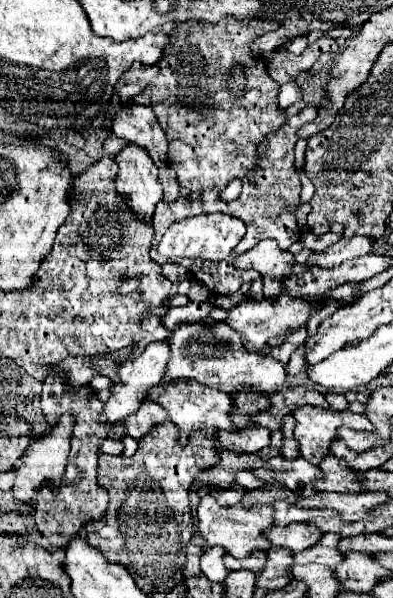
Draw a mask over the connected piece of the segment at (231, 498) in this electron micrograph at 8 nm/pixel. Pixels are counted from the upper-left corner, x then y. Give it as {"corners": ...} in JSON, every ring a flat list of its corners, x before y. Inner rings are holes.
{"corners":[[232,487,232,489,226,489,226,491,218,489,218,493,216,493,216,501,218,501,220,507,234,507,242,501,242,497,244,497,242,487]]}

